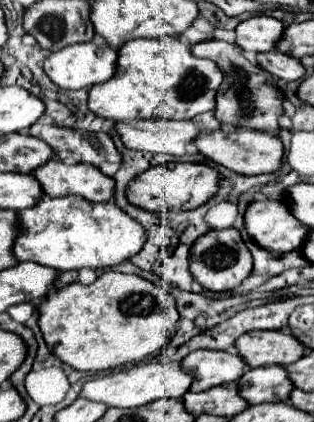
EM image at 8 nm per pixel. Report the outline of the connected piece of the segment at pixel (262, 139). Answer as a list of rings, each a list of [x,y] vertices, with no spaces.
[[[215,131],[205,133],[193,139],[197,151],[211,159],[213,163],[227,167],[239,175],[259,175],[259,173],[273,173],[281,167],[283,159],[283,145],[275,135],[267,135],[265,131]]]

